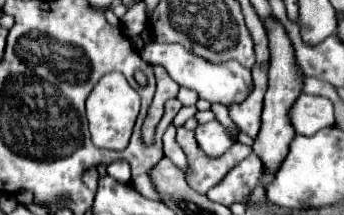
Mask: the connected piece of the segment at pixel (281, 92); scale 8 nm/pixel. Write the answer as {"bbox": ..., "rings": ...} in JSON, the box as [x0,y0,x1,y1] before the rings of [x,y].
{"bbox":[253,19,301,187],"rings":[[[271,19],[269,23],[265,23],[265,29],[269,33],[269,49],[271,49],[271,69],[269,69],[269,89],[265,93],[265,107],[263,107],[263,115],[261,115],[261,131],[253,143],[253,151],[259,155],[261,161],[265,161],[265,175],[261,177],[263,187],[267,187],[273,181],[273,173],[277,171],[277,167],[281,167],[283,157],[287,155],[289,143],[293,141],[295,133],[293,133],[293,125],[287,117],[293,101],[299,97],[301,93],[301,71],[295,63],[295,55],[293,55],[293,47],[291,41],[285,33],[285,29],[281,27],[281,23],[277,19]]]}

